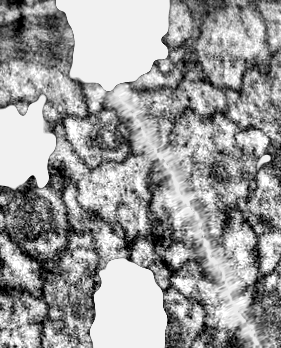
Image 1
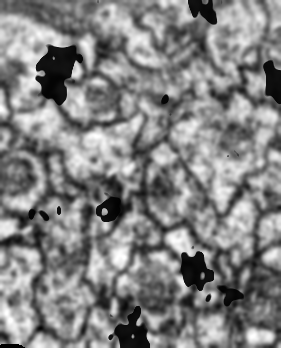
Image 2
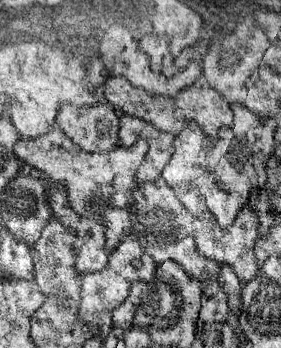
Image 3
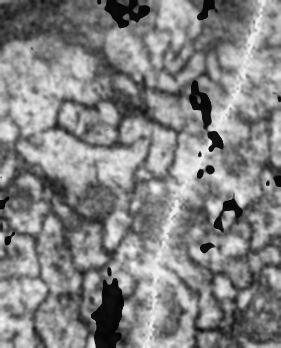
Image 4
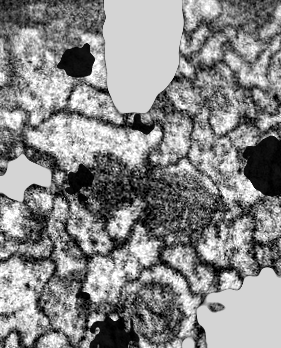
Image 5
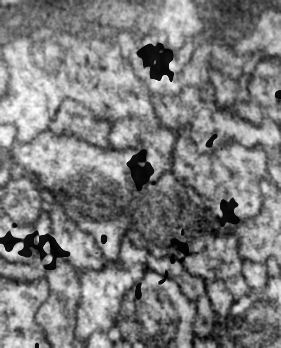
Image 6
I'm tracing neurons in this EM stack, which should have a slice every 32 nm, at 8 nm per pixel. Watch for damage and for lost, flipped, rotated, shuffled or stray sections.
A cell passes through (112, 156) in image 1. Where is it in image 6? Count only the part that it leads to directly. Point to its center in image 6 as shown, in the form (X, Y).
(74, 119)

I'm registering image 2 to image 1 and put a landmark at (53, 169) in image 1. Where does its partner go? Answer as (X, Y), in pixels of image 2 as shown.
(40, 129)

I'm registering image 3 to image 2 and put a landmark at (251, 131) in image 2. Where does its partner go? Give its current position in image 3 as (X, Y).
(251, 142)

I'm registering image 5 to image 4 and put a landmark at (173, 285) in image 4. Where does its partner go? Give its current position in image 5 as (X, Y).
(179, 286)

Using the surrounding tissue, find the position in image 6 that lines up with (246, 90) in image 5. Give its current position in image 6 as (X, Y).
(230, 102)

